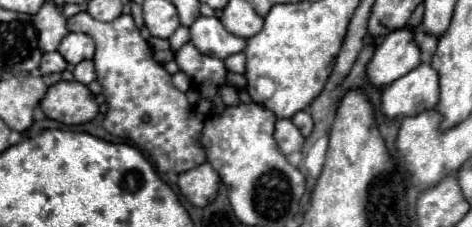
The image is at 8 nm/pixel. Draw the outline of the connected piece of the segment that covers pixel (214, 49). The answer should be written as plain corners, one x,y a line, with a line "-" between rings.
199,17
191,25
191,43
205,55
227,59
229,55
241,53
247,45
245,39
225,31
217,17

